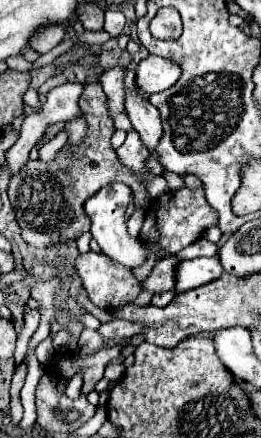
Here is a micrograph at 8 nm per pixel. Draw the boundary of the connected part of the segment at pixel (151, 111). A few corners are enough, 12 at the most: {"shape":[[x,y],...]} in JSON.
{"shape":[[126,67],[124,105],[132,127],[154,153],[162,123],[140,95],[134,69]]}

